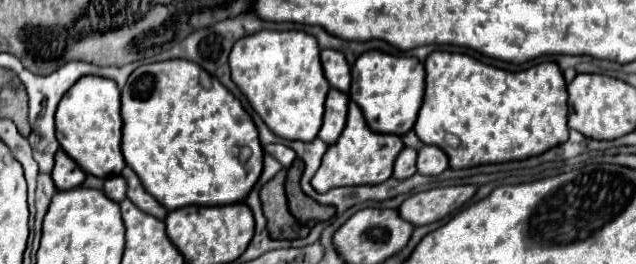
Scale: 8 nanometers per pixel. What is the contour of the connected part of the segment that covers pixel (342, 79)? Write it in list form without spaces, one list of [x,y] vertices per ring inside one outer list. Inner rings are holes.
[[[324,49],[320,53],[320,57],[322,57],[322,67],[324,67],[324,75],[326,75],[328,83],[334,89],[348,93],[352,77],[350,77],[350,65],[348,65],[344,53],[334,51],[334,49]]]

